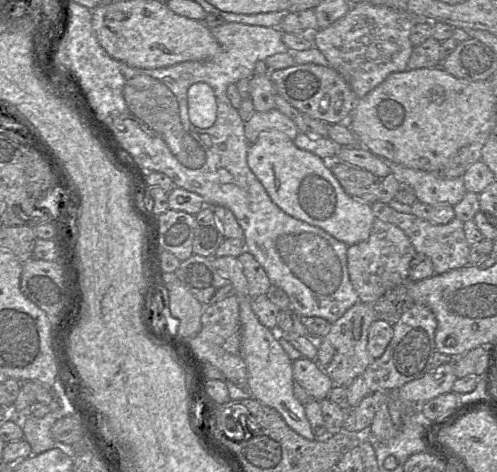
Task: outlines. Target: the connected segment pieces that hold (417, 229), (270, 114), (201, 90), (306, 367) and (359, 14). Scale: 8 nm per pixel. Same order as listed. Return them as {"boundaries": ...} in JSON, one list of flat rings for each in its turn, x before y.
{"boundaries":[[[388,205,377,207,377,217,399,227,409,238,417,253,425,254,433,263,435,274,443,274,453,269,465,267,469,264,471,245,464,233,464,222,454,218,443,225,432,224,420,219,412,213,400,213]],[[276,108,266,112,255,111,244,123,245,137,250,144,257,140,260,133,267,130,280,131,292,141,300,133,295,123]],[[204,82,191,85,187,91,188,115,198,128,209,128,216,120,217,105,213,89]],[[306,357,293,361,293,378,317,401,325,399,335,385,316,360]],[[370,1,359,2,330,26,312,33,313,47,324,55,329,66,346,80,359,99,390,74,408,70,414,48,410,41,414,16,417,15,408,13,406,9,374,5]]]}

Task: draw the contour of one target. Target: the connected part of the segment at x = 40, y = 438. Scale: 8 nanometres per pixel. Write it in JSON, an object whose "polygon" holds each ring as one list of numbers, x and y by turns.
{"polygon":[[52,400,48,406,50,412,44,417,29,415,21,420,24,440,29,443,32,455,52,449,56,442,51,435,51,427,63,417,63,411,56,400]]}

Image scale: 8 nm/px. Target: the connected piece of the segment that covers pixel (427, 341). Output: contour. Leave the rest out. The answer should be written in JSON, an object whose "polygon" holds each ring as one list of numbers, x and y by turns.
{"polygon":[[410,304,399,320,393,325,393,337,381,357,371,363,347,388,350,408,374,392,396,392,404,384,419,379,430,371,430,363,436,352,436,318,425,305]]}

